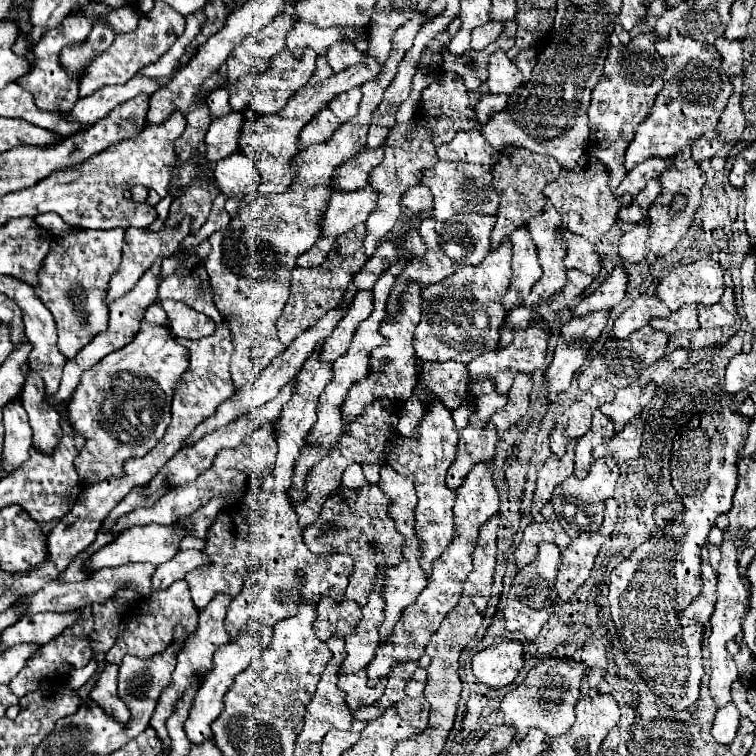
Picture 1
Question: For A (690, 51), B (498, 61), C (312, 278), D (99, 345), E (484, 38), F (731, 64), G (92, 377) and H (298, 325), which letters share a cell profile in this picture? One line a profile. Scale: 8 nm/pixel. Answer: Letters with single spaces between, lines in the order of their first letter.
A
B
C H
D
E
F
G

